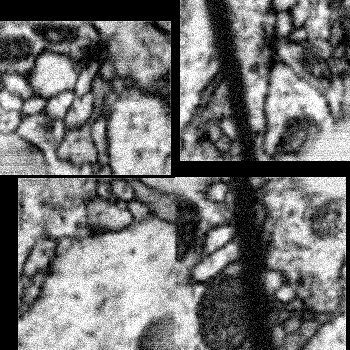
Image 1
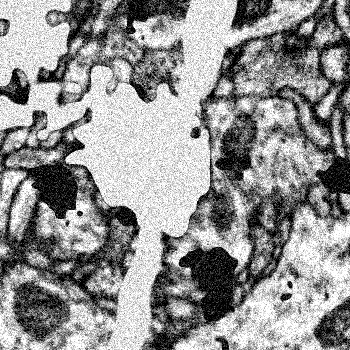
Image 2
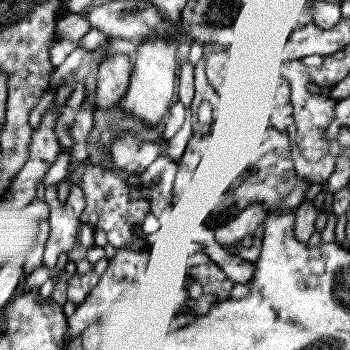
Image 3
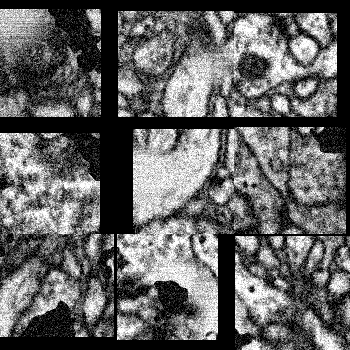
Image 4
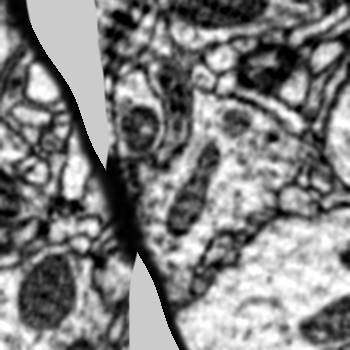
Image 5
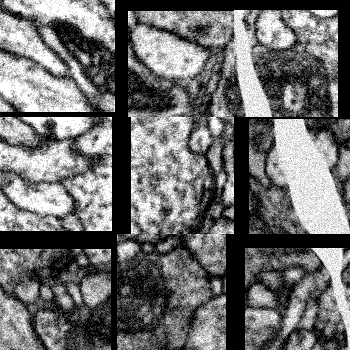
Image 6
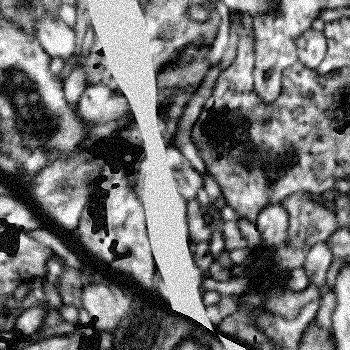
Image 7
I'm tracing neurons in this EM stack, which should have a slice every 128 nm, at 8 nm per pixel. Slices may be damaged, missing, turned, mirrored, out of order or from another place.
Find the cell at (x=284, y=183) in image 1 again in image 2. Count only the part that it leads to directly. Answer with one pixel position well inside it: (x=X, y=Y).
(x=261, y=149)

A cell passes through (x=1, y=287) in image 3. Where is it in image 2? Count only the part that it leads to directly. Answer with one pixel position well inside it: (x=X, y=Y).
(x=26, y=200)

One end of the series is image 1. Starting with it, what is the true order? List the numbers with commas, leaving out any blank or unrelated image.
1, 5, 2, 3, 4, 7, 6

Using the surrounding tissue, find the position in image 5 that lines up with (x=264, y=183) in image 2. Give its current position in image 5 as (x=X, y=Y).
(x=237, y=186)

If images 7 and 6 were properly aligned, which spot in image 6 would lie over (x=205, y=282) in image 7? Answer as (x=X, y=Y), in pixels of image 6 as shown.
(x=228, y=229)

